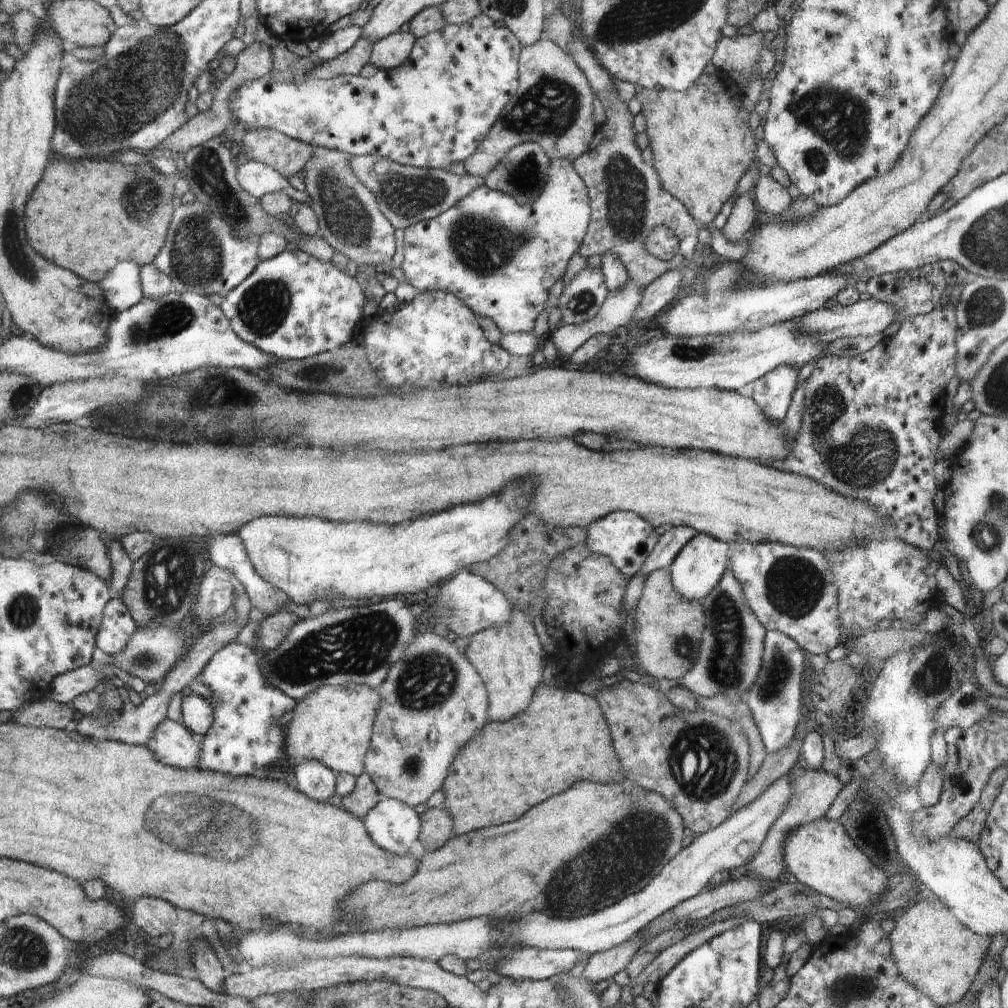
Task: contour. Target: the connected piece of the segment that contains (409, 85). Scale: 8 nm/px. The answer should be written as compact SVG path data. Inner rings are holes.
M480 14L466 24L460 26L446 24L439 31L417 38L410 58L398 68L392 70L378 69L371 78L365 78L361 75L340 75L333 79L310 78L297 83L274 83L269 76L266 76L240 85L237 92L232 94L229 107L235 119L237 118L237 122L245 124L248 130L252 130L252 128L270 128L279 130L290 138L310 143L315 148L338 149L347 152L349 155L380 155L382 158L390 159L401 165L410 165L411 167L446 169L450 162L464 162L475 153L496 118L499 117L499 114L507 106L507 102L514 96L516 89L519 88L519 61L523 47L524 44L520 42L519 37L512 34L508 27L498 28L490 20L490 17Z

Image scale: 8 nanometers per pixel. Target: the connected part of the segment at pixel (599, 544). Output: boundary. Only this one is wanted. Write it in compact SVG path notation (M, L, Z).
M616 511L591 522L587 529L586 546L596 554L607 556L613 565L628 578L638 574L648 555L659 541L658 532L639 514L632 511Z

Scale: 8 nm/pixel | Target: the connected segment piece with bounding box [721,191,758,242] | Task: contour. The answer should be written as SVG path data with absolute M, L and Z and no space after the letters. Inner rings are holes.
M752 191L735 197L732 211L726 220L722 234L732 242L738 242L744 238L744 234L752 228L758 208L755 204Z

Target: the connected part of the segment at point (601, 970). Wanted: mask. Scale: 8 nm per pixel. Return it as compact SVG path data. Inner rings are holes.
M643 932L636 933L630 941L615 946L614 949L594 953L581 977L590 979L595 984L625 970L634 953L646 942L643 940Z

